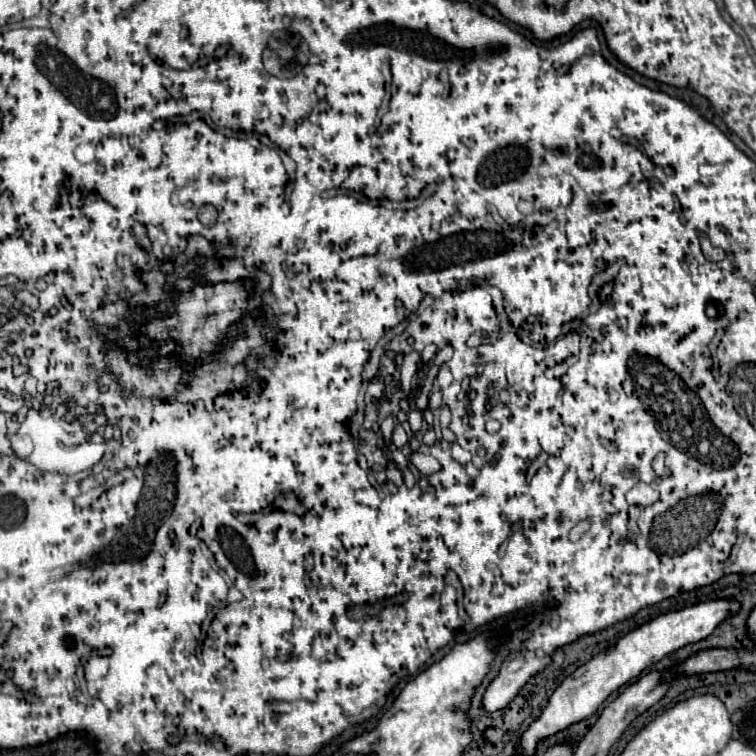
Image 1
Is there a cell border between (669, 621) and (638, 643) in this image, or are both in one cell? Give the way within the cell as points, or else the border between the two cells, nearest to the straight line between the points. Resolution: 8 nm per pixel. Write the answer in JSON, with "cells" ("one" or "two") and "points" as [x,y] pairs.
{"cells":"one","points":[[657,638]]}

